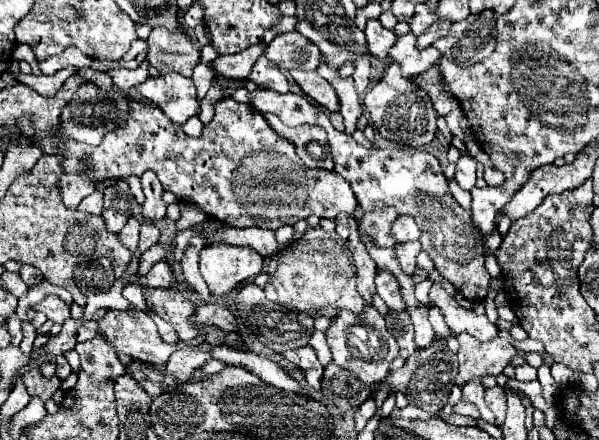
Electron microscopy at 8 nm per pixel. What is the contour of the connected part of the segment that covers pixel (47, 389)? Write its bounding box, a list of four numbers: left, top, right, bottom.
[22,363,62,399]

